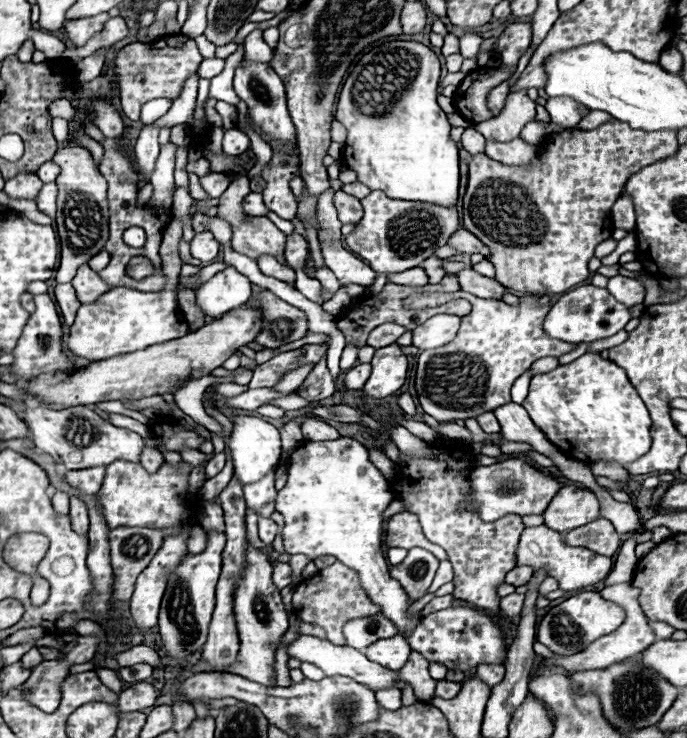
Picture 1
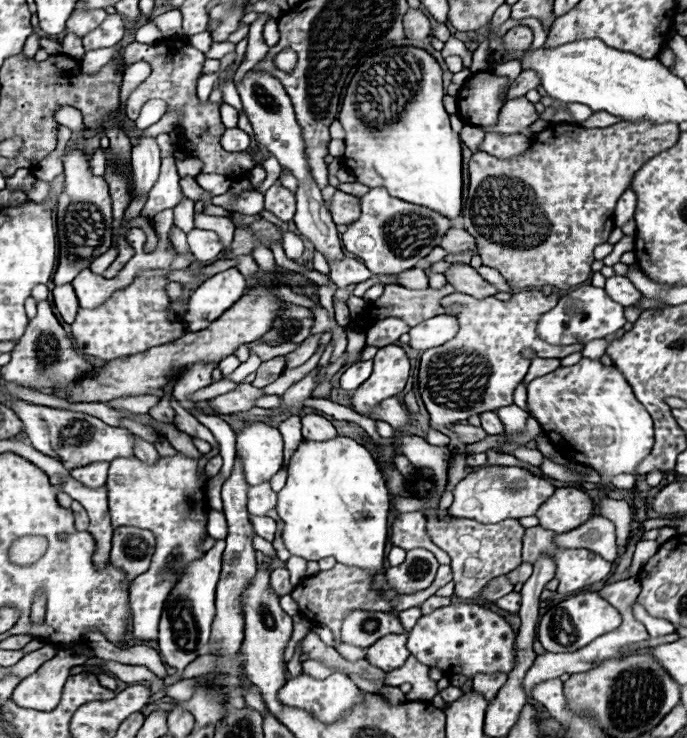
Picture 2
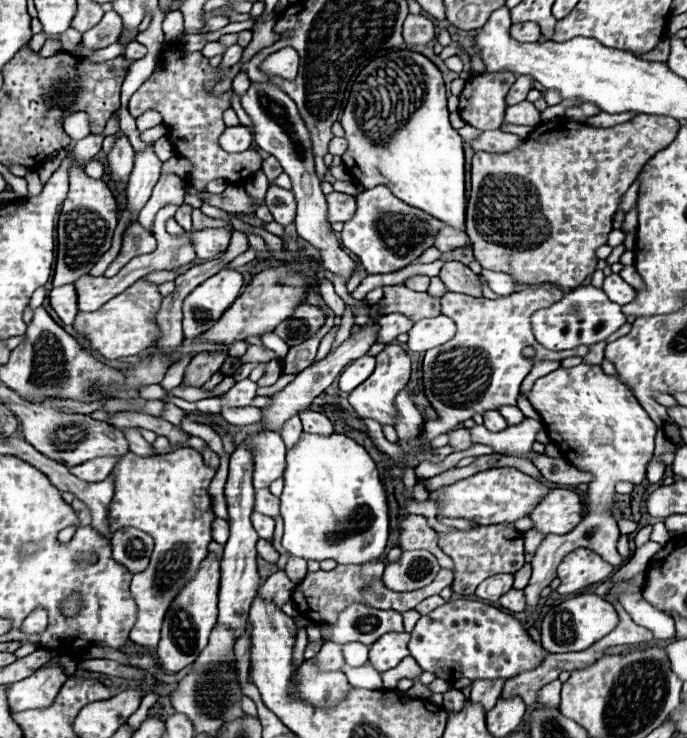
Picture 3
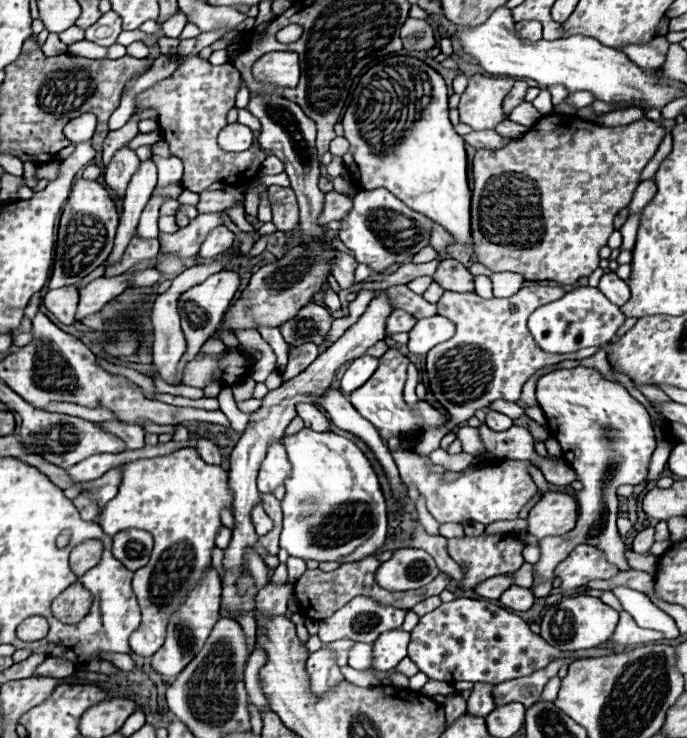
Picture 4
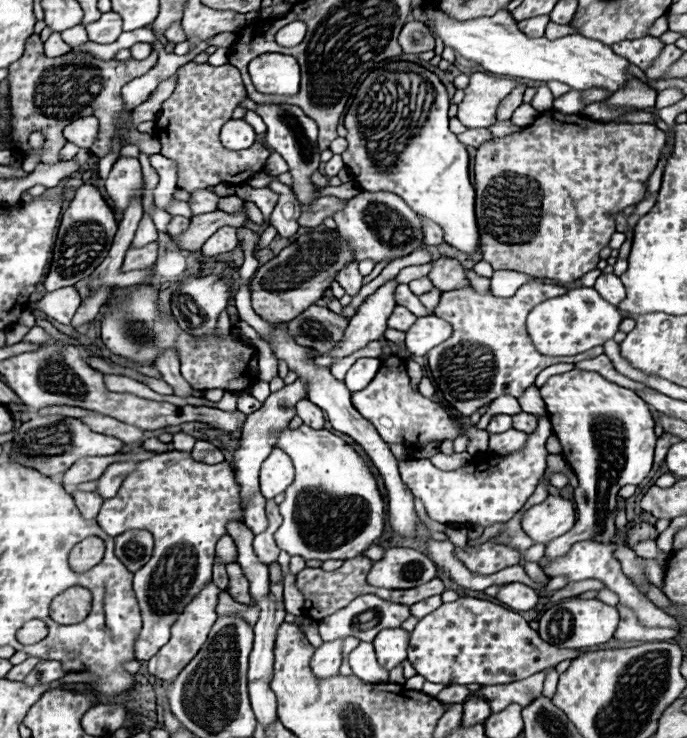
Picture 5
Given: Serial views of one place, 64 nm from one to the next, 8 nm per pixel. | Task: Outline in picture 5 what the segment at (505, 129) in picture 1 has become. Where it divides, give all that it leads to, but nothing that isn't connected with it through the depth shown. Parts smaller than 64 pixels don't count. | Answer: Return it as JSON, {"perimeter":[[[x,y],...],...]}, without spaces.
{"perimeter":[[[522,104],[522,106],[516,108],[516,112],[512,114],[512,124],[524,128],[524,126],[532,124],[532,120],[534,120],[536,116],[538,116],[538,112],[536,112],[530,104]]]}

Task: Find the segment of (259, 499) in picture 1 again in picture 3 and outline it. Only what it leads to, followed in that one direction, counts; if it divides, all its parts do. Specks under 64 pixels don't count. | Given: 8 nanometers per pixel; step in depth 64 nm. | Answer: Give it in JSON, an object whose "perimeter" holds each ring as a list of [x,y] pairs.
{"perimeter":[[[268,488],[264,490],[256,490],[256,504],[254,504],[254,510],[266,514],[266,516],[280,516],[280,500],[276,496],[270,494]]]}

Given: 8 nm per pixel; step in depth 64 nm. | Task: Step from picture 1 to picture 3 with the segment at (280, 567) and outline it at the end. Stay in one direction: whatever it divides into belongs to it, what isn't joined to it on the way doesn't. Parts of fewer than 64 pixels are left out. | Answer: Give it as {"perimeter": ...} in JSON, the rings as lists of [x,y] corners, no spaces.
{"perimeter":[[[276,572],[272,574],[258,590],[262,600],[270,600],[274,602],[278,608],[282,608],[290,598],[292,598],[292,590],[296,588],[294,582],[288,580],[288,576],[284,572]]]}

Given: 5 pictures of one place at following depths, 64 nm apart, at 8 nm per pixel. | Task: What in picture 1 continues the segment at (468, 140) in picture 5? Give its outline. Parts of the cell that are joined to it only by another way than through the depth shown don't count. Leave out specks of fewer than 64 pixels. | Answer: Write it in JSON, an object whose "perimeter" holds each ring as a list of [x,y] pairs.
{"perimeter":[[[520,136],[510,140],[510,142],[496,142],[496,140],[486,140],[486,150],[490,158],[502,162],[502,164],[512,164],[512,166],[526,166],[532,156],[536,156],[536,146],[526,144]]]}

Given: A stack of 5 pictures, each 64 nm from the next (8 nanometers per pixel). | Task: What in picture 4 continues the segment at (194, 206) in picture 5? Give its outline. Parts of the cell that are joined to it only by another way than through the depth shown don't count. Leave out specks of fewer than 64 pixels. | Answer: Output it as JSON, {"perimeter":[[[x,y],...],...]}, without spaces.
{"perimeter":[[[228,186],[224,192],[222,190],[204,190],[200,192],[200,200],[196,204],[196,210],[200,214],[204,212],[222,212],[230,206],[234,206],[234,202],[238,200],[244,200],[240,188],[234,188],[234,186]]]}

